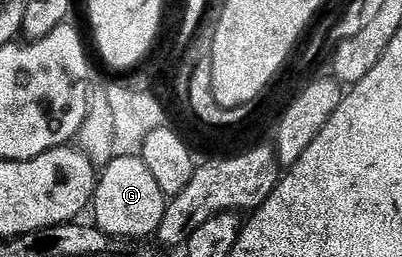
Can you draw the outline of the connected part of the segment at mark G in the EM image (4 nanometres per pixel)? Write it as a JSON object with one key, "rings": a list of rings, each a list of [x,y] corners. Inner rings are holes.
{"rings":[[[141,155],[137,156],[114,156],[101,169],[98,184],[94,187],[94,198],[92,201],[92,223],[108,237],[122,240],[142,240],[145,236],[153,237],[158,231],[160,222],[164,222],[164,210],[168,203],[168,197],[160,190],[156,177],[144,166]]]}

